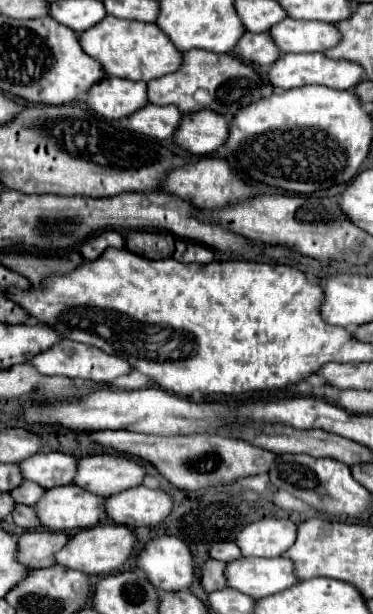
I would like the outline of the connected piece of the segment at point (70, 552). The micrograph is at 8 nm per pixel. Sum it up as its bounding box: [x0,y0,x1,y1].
[56,523,136,575]

